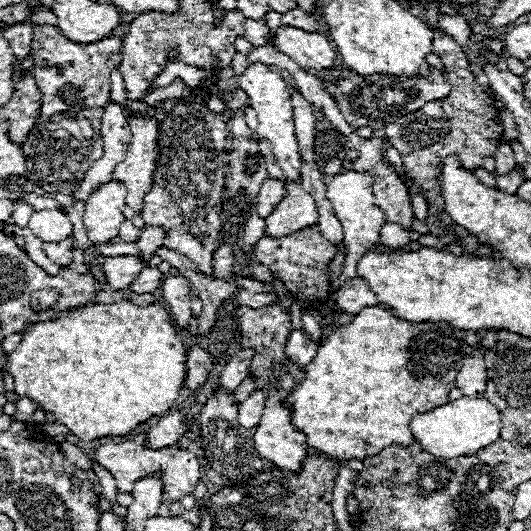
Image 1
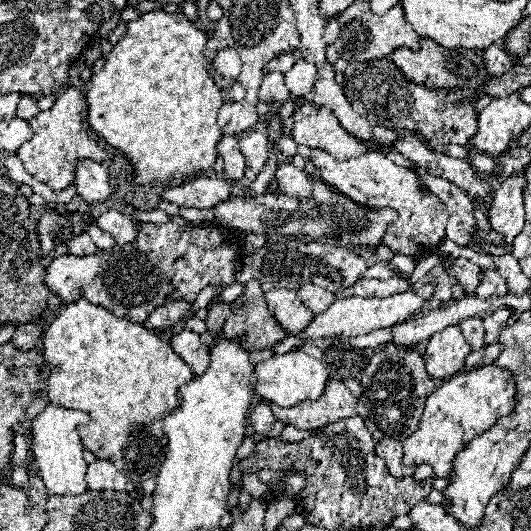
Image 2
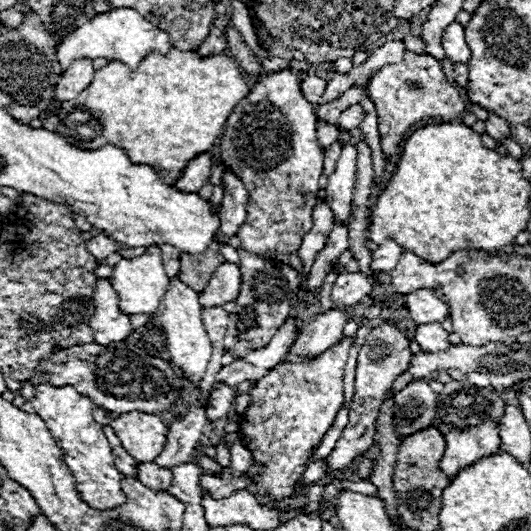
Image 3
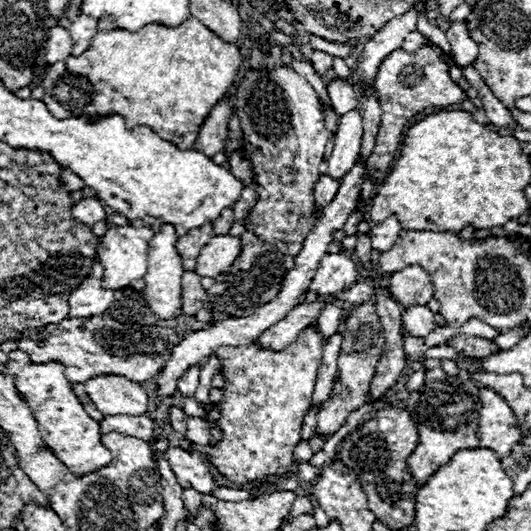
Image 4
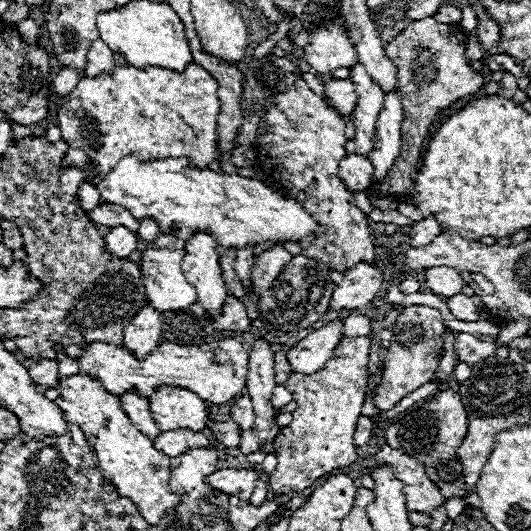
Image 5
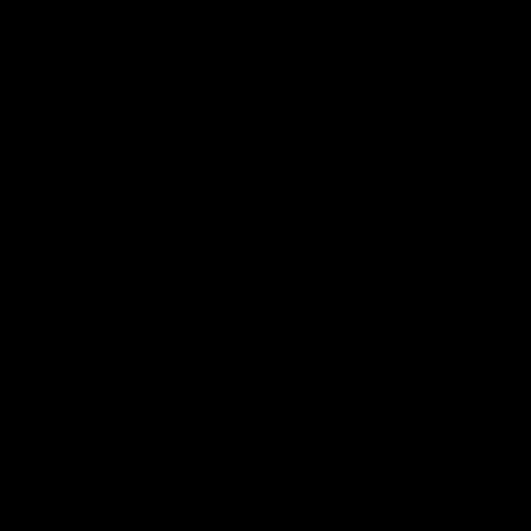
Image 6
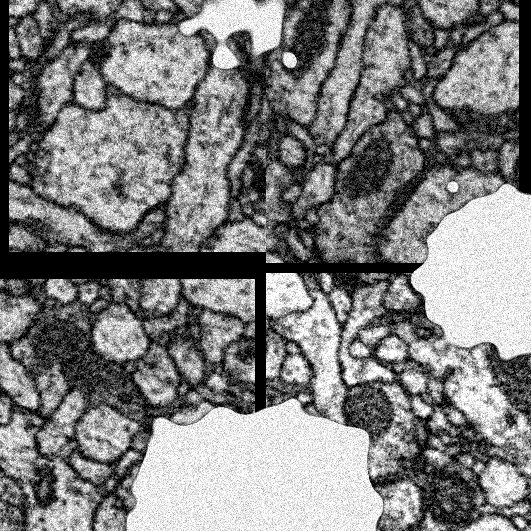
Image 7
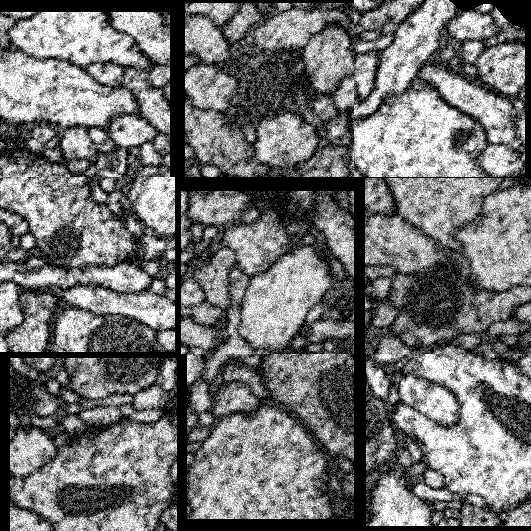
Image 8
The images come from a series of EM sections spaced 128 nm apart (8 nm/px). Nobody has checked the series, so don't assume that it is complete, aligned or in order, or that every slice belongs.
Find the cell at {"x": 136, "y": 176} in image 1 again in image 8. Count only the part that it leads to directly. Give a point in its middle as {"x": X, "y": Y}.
{"x": 52, "y": 190}

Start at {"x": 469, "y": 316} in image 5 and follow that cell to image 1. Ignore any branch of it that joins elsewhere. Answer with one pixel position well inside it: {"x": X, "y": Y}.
{"x": 53, "y": 225}

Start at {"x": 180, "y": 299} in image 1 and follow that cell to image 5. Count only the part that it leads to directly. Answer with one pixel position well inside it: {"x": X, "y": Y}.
{"x": 370, "y": 97}

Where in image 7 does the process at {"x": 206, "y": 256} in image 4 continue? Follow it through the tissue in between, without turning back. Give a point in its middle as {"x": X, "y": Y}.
{"x": 218, "y": 329}

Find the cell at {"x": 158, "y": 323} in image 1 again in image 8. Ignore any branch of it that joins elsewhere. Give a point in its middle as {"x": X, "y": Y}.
{"x": 256, "y": 482}

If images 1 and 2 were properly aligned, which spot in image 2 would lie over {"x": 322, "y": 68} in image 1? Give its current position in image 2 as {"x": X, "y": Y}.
{"x": 429, "y": 360}

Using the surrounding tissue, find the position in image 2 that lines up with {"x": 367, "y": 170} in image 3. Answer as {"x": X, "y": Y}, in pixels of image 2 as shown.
{"x": 148, "y": 173}

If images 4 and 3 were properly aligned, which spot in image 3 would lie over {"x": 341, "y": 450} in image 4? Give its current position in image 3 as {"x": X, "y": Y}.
{"x": 365, "y": 468}

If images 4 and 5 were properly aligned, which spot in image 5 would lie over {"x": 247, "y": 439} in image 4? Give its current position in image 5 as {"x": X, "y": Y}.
{"x": 307, "y": 439}

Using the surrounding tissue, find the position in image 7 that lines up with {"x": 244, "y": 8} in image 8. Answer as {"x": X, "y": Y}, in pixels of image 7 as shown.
{"x": 5, "y": 414}

